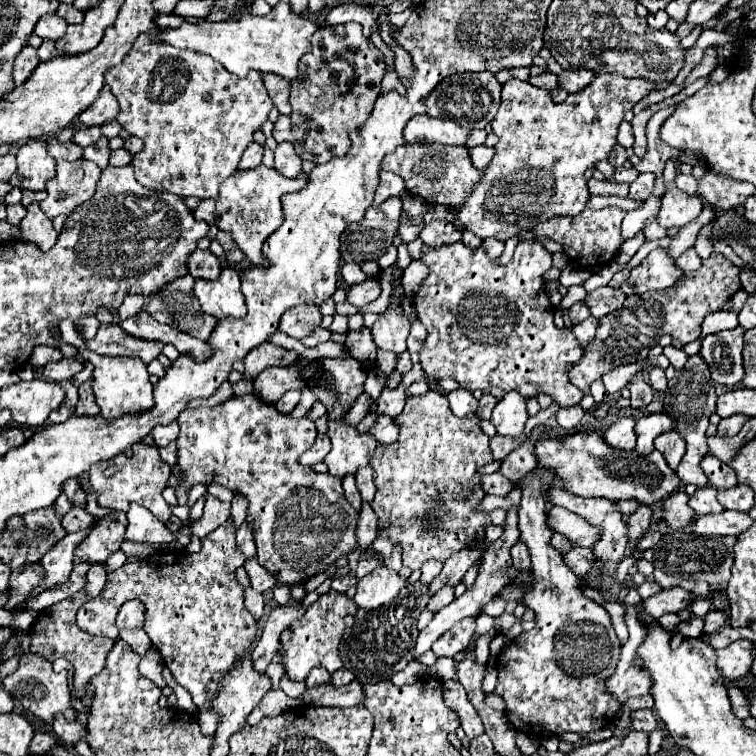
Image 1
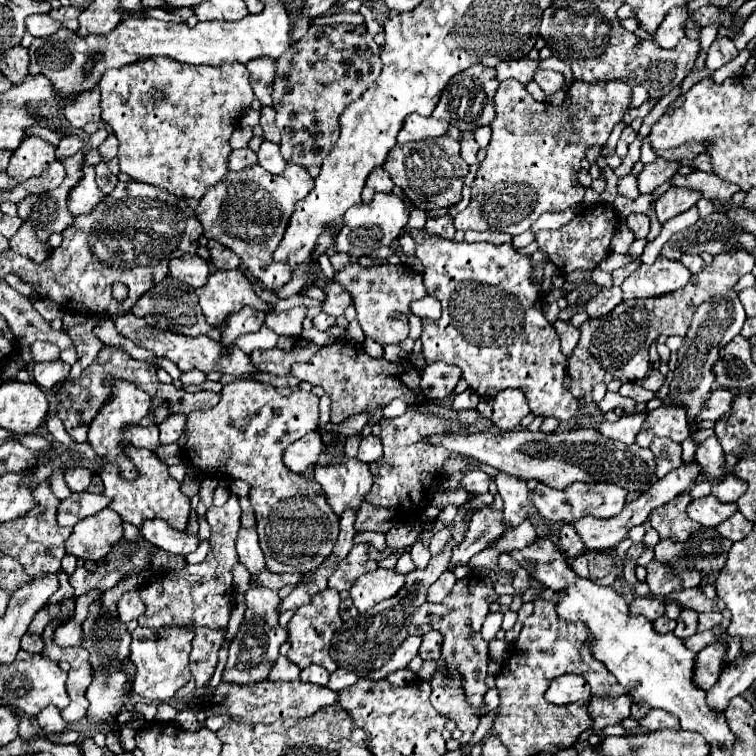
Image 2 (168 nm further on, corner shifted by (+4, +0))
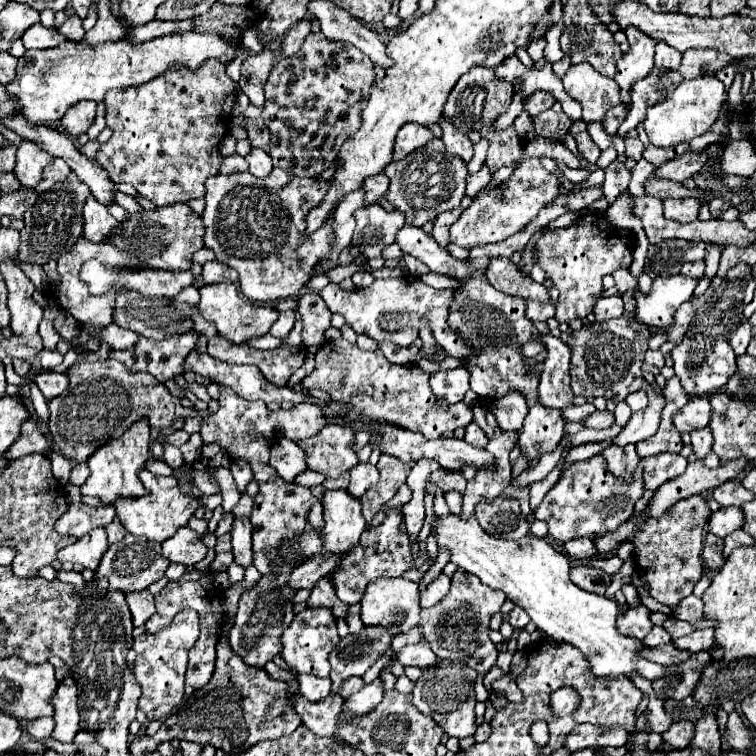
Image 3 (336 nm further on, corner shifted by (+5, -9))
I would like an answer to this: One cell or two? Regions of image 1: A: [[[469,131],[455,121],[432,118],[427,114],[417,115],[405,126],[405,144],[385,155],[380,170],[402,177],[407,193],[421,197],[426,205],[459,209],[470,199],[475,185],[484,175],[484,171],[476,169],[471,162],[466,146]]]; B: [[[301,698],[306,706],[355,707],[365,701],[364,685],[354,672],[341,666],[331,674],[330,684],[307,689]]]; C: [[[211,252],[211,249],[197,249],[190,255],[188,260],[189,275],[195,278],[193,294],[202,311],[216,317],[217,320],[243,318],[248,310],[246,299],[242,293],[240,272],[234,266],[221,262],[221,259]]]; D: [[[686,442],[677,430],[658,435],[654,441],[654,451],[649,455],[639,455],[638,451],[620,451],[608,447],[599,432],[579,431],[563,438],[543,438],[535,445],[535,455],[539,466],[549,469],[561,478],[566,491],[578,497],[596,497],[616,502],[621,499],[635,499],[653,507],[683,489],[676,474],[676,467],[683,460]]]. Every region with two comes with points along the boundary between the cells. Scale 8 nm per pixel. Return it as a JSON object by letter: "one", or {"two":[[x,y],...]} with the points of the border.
{"A":{"two":[[405,144],[437,142],[446,145],[465,146]]},"B":{"two":[[355,679],[340,687],[329,685]]},"C":{"two":[[225,264],[215,278],[195,279]]},"D":{"two":[[654,449],[665,459],[675,470]]}}

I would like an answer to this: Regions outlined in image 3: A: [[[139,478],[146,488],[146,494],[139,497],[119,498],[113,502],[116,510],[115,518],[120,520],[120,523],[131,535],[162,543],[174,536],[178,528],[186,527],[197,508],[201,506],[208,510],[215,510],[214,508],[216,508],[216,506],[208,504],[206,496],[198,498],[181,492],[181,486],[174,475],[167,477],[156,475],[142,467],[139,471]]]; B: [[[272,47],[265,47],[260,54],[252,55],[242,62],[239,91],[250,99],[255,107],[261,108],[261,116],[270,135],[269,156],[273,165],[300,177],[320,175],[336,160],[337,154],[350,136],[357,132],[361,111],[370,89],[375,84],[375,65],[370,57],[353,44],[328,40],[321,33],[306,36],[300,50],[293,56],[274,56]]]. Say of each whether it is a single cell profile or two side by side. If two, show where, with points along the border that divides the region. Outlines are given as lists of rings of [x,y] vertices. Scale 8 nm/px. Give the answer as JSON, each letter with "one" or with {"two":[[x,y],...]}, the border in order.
{"A":"one","B":{"two":[[276,57],[263,88],[264,103],[262,109]]}}

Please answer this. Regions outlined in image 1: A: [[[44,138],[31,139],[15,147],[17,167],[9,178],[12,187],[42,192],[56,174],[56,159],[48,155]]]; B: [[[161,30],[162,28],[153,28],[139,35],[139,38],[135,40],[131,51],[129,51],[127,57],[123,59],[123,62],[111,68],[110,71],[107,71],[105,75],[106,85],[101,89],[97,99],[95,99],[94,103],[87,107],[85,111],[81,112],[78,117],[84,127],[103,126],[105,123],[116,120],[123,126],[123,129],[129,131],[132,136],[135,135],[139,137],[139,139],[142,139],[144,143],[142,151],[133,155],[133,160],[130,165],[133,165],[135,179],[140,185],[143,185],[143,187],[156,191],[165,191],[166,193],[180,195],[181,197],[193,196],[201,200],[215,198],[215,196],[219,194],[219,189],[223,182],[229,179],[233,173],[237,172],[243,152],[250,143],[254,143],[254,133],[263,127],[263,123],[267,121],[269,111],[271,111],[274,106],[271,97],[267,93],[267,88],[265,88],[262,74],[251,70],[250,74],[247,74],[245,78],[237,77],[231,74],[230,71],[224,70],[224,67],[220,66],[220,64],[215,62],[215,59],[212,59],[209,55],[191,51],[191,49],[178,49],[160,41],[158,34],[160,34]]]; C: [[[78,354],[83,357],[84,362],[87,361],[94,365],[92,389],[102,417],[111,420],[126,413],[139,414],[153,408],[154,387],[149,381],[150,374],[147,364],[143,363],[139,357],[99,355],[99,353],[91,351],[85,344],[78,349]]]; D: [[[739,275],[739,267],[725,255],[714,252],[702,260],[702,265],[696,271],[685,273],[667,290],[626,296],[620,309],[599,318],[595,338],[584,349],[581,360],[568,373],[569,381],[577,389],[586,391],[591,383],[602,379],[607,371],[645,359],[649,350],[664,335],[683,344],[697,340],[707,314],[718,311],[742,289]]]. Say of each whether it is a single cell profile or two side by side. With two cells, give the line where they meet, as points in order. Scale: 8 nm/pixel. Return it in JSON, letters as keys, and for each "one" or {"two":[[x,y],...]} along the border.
{"A":"one","B":{"two":[[106,83],[118,103],[116,119]]},"C":"one","D":"one"}

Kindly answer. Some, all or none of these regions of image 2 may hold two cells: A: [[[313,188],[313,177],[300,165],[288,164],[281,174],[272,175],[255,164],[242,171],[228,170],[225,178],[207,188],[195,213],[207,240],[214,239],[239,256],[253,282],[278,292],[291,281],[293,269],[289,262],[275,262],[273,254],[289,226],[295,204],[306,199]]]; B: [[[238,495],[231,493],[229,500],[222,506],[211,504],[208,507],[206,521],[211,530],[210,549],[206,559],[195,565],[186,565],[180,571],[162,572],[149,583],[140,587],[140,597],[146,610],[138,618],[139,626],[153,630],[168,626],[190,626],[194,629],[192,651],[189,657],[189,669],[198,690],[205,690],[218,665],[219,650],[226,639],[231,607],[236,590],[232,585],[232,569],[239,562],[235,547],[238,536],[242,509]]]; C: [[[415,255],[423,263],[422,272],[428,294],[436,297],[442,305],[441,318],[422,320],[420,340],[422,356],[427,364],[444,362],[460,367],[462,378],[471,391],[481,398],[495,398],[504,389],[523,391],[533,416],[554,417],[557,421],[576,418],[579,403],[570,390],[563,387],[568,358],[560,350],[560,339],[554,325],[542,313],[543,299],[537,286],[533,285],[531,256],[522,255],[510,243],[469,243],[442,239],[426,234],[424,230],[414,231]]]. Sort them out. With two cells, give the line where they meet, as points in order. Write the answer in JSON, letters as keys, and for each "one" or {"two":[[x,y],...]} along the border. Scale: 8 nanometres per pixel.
{"A":"one","B":"one","C":"one"}

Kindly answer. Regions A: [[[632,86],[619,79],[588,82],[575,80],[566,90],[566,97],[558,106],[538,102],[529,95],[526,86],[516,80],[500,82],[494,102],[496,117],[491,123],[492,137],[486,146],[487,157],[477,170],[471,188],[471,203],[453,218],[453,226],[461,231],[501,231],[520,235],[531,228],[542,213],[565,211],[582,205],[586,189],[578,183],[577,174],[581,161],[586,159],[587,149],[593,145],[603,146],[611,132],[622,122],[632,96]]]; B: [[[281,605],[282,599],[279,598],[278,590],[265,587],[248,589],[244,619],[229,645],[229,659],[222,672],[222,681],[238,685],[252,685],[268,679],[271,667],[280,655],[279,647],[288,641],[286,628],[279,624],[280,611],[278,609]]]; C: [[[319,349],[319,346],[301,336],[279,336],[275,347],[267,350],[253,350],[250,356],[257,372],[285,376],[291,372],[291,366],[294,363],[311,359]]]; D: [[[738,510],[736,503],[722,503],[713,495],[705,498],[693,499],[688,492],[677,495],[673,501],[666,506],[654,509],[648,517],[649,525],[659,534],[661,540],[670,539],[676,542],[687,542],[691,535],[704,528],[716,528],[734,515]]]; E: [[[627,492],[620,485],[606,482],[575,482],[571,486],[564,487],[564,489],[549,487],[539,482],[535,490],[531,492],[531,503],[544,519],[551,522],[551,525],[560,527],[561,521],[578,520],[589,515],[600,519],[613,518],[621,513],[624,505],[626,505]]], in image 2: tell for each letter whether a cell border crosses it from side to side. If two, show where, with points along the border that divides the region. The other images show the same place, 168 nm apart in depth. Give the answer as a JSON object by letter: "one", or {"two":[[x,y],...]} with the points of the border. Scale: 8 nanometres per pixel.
{"A":"one","B":"one","C":"one","D":{"two":[[694,499],[686,507],[686,512],[702,526]]},"E":"one"}

